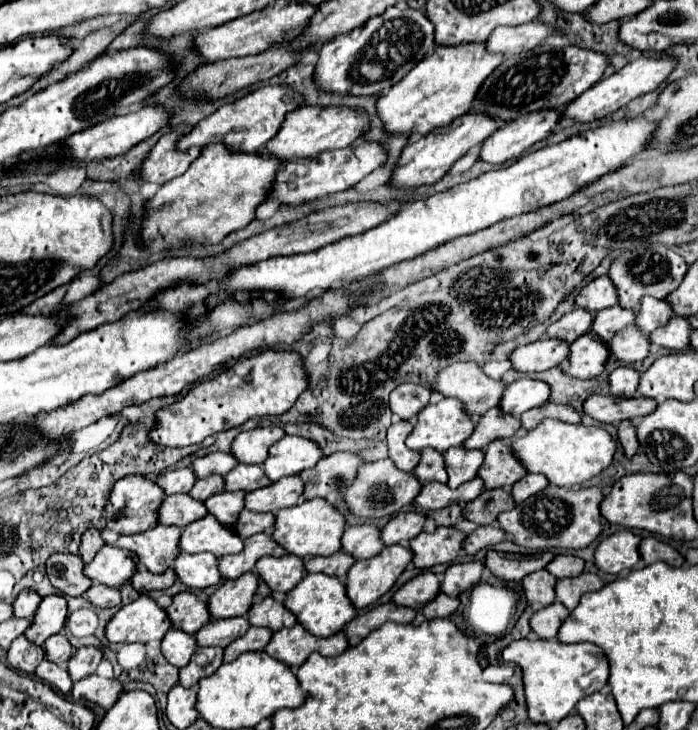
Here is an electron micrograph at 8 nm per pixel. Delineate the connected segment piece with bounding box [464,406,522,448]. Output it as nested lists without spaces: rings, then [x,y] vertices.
[[[498,406],[490,408],[478,418],[478,426],[474,428],[474,434],[464,442],[464,448],[486,448],[496,438],[510,438],[520,426],[522,422],[516,416],[504,414]]]

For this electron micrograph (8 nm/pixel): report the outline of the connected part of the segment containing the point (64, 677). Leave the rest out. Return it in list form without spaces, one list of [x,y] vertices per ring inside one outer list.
[[[42,660],[40,666],[36,668],[36,676],[42,678],[46,684],[50,684],[52,688],[60,690],[64,696],[72,690],[72,680],[70,680],[70,674],[66,668],[60,668],[58,664],[54,662],[48,662],[48,660]]]

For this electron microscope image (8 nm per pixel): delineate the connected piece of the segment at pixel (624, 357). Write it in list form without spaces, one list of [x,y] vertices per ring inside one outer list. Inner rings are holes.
[[[628,326],[620,330],[610,342],[608,342],[610,354],[626,364],[644,360],[650,354],[650,338],[638,328],[638,326]]]

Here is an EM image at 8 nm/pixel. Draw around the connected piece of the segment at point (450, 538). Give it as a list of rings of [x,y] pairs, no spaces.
[[[438,526],[434,532],[422,532],[410,540],[416,568],[432,568],[436,564],[456,560],[466,534],[454,526]]]

